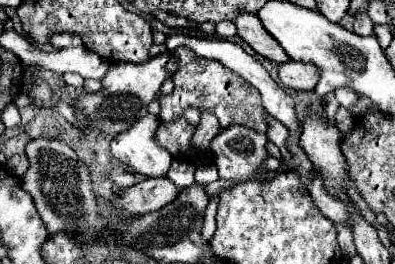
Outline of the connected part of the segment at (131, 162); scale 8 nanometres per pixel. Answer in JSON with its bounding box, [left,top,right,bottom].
[112,114,172,178]

